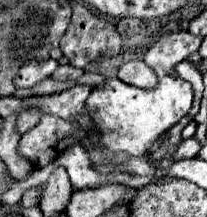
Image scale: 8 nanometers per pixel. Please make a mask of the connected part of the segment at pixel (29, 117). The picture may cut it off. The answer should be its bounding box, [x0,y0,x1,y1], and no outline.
[16,110,42,134]

